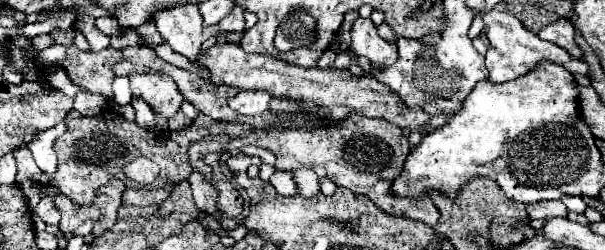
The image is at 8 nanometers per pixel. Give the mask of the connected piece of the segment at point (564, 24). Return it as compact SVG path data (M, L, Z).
M558 19L558 21L550 23L550 25L546 25L546 27L538 33L540 39L546 39L546 41L550 41L550 43L556 43L558 47L566 49L572 57L580 59L580 57L582 57L582 51L578 49L574 35L576 35L576 29L574 29L574 25L572 25L568 19Z

